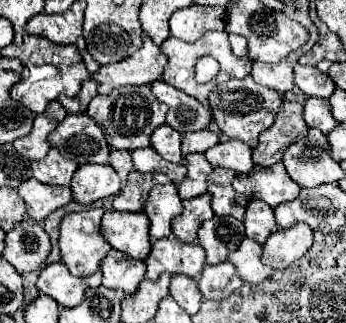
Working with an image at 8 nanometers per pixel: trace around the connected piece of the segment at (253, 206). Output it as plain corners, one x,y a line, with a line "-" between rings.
251,201
247,205
243,223
245,223
245,235
249,239
261,243
261,245
267,241
267,237
271,233
277,231
273,209
267,203
261,203
261,201

